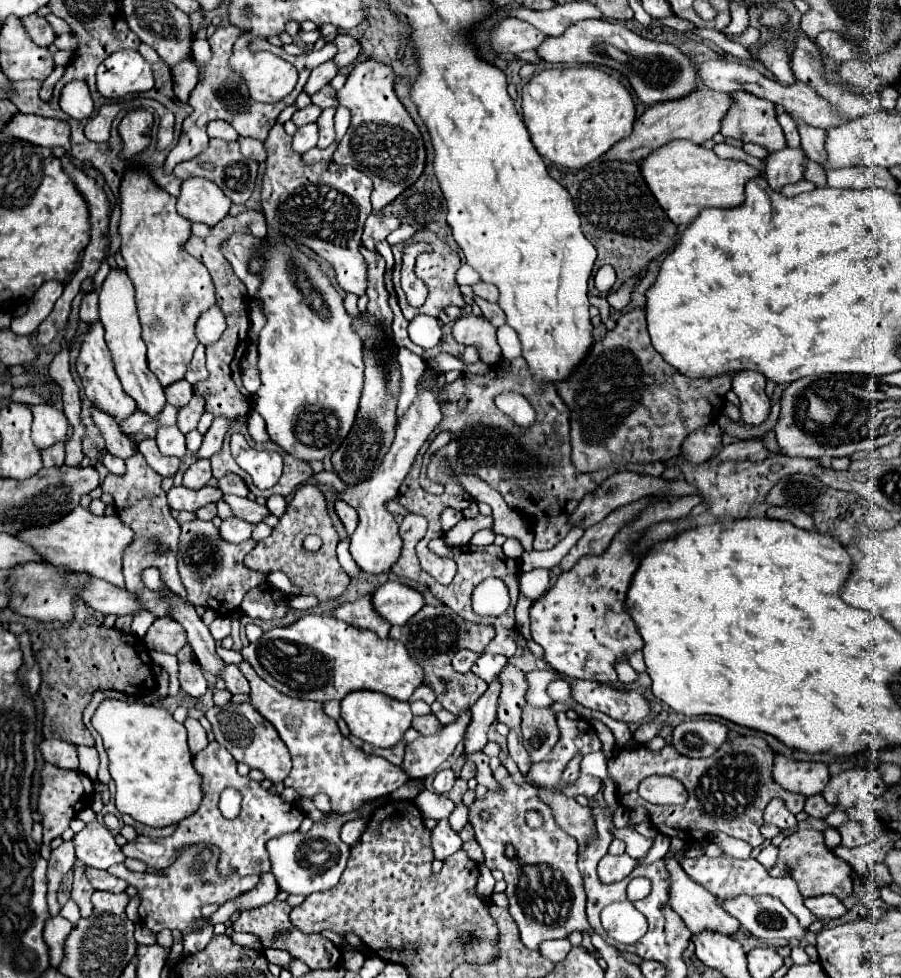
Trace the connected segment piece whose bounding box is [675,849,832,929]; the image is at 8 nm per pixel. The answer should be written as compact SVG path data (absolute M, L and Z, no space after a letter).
M677 851L675 859L679 861L679 865L683 867L683 871L699 885L703 885L707 891L711 891L715 897L719 899L737 899L739 895L771 895L777 897L783 905L787 905L791 909L791 913L799 919L799 925L803 929L807 929L815 919L821 919L823 923L828 924L832 919L818 918L803 903L803 895L799 893L795 881L787 875L787 877L771 877L769 871L753 857L749 859L733 859L733 857L719 857L719 859L711 859L707 855L701 855L697 859L685 857L685 851Z

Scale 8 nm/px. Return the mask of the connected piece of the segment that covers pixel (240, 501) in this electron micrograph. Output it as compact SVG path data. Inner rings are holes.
M223 495L223 501L231 507L231 511L233 511L235 517L239 517L243 521L249 521L249 523L259 523L259 521L263 521L265 515L269 515L269 511L267 511L265 505L249 501L247 497Z

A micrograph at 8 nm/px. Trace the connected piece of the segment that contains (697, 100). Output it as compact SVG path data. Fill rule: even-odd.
M701 87L701 89L693 91L691 95L677 99L677 101L655 103L649 109L645 109L645 113L635 121L633 133L627 139L615 143L615 147L611 147L601 159L637 163L637 161L645 159L647 155L651 155L653 151L657 151L659 147L663 147L665 143L671 143L675 139L687 139L687 141L701 145L719 131L721 119L725 117L729 105L731 105L731 97L727 93L711 91L707 87Z

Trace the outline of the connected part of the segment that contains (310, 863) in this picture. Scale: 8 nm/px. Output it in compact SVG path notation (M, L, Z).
M357 811L349 815L335 815L335 819L327 823L315 823L305 835L287 833L271 839L267 843L267 851L271 857L271 873L275 875L279 889L293 895L309 895L335 887L349 857L349 847L339 839L339 829L345 821L355 817L359 817Z

